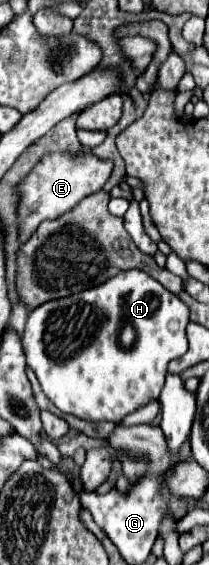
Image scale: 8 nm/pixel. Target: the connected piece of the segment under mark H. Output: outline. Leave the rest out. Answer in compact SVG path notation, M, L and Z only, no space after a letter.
M123 270L91 290L51 300L35 308L27 318L23 350L43 392L61 412L73 414L81 420L111 420L119 424L129 412L159 398L167 364L187 352L187 324L189 306L177 294L159 286L159 282L143 270Z

